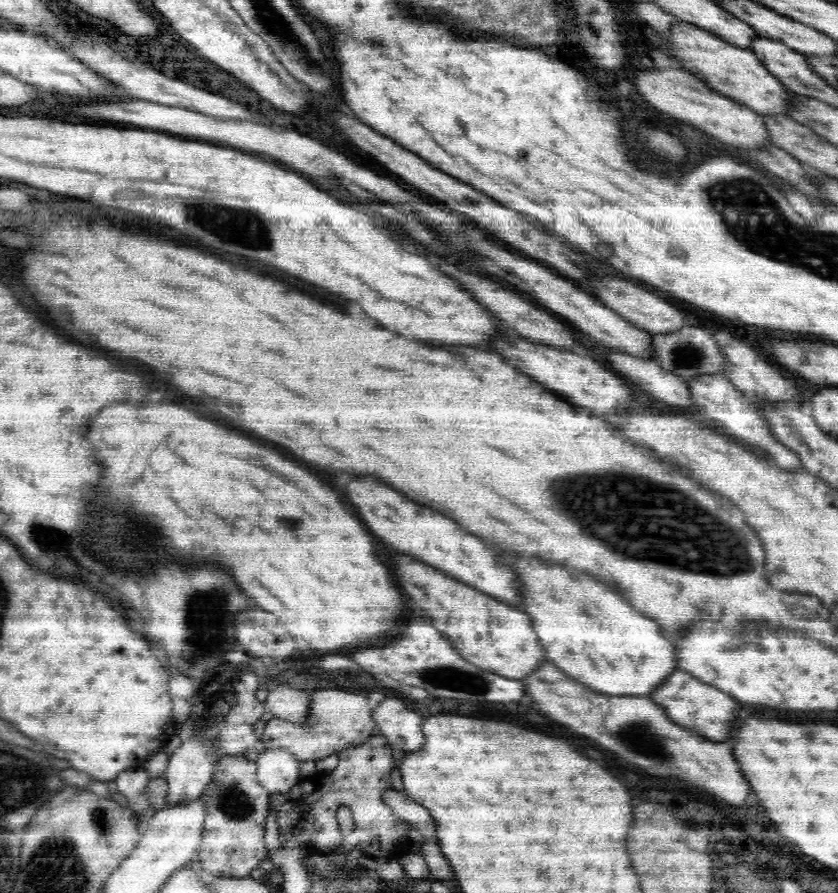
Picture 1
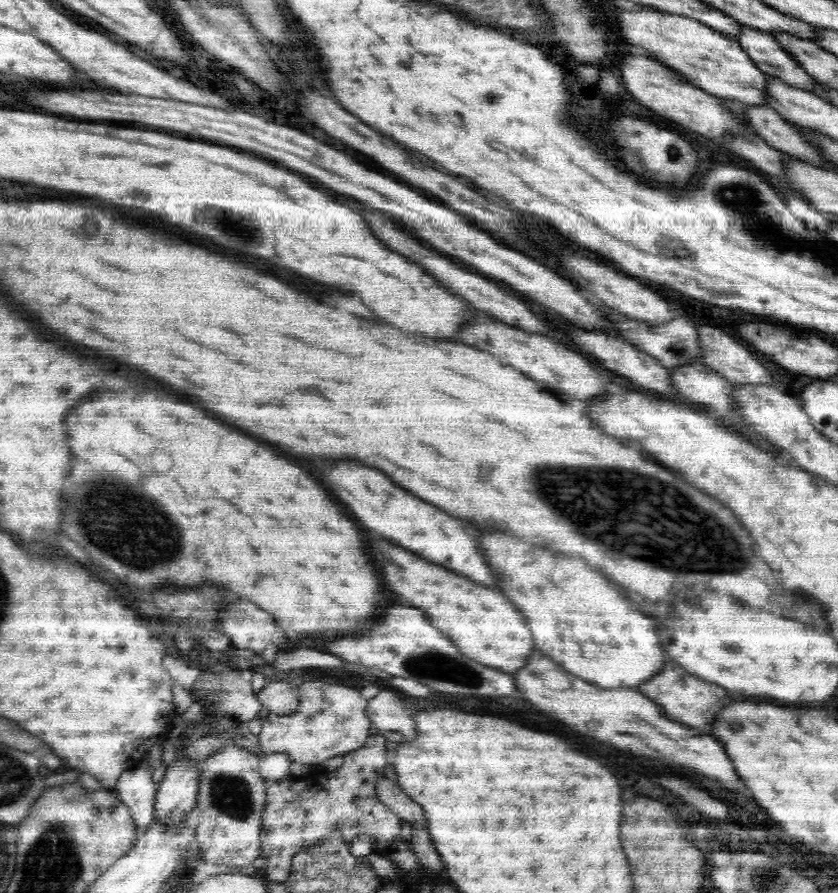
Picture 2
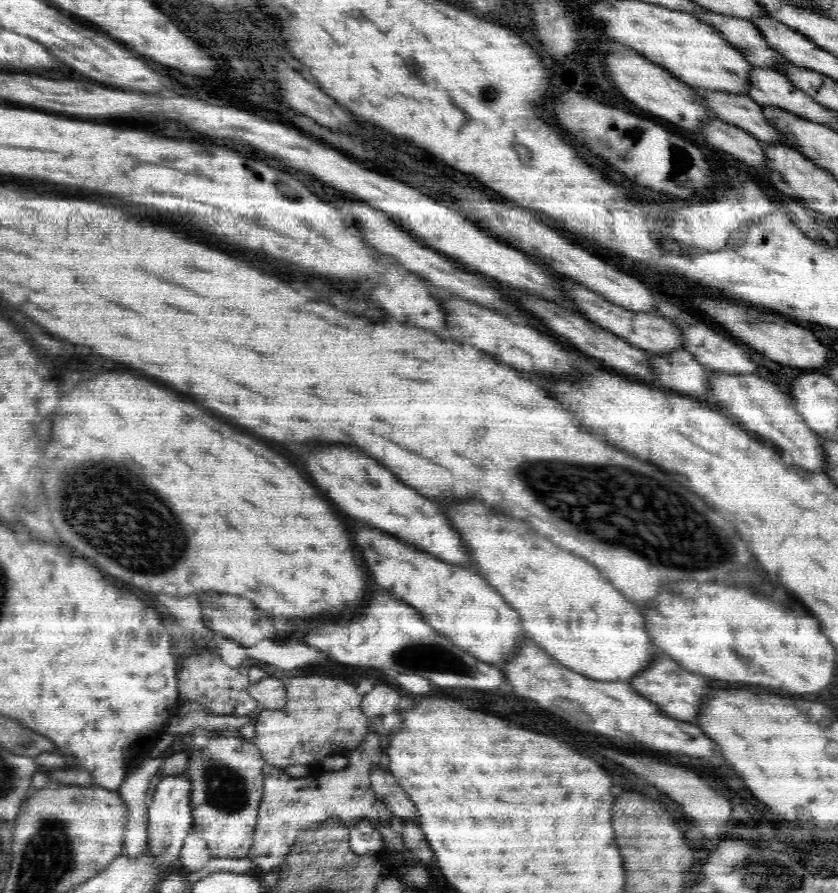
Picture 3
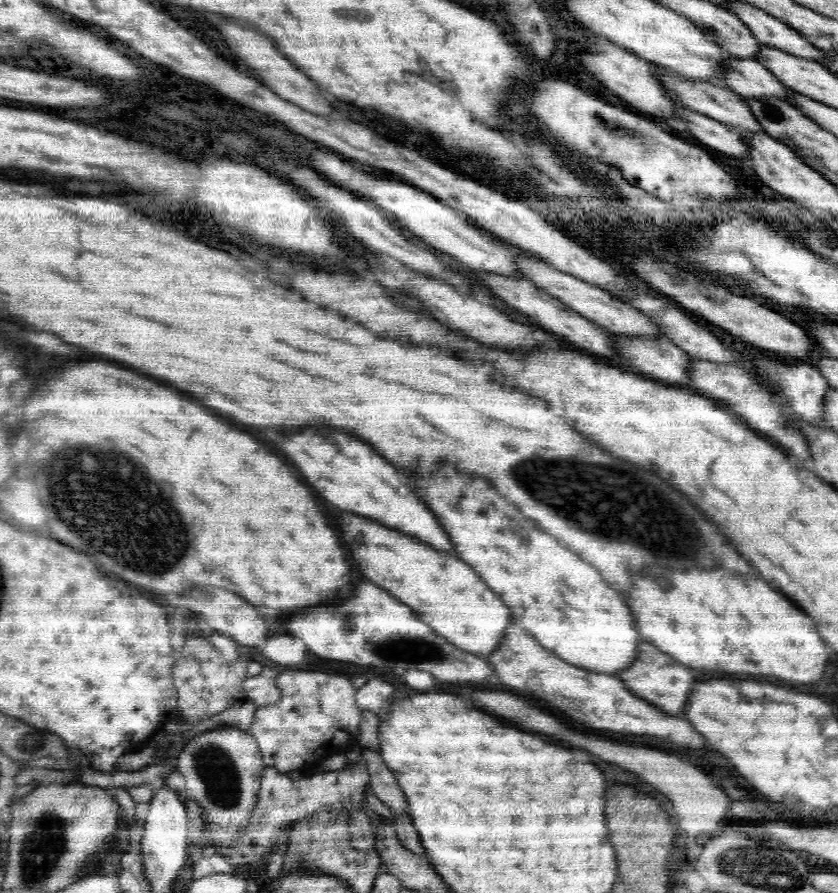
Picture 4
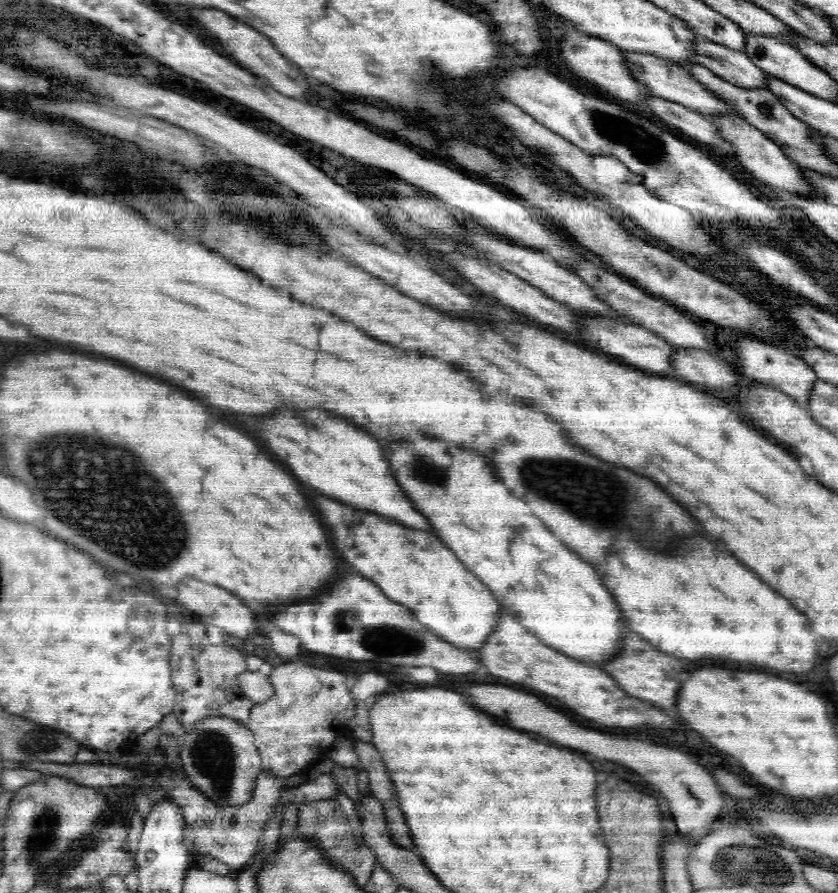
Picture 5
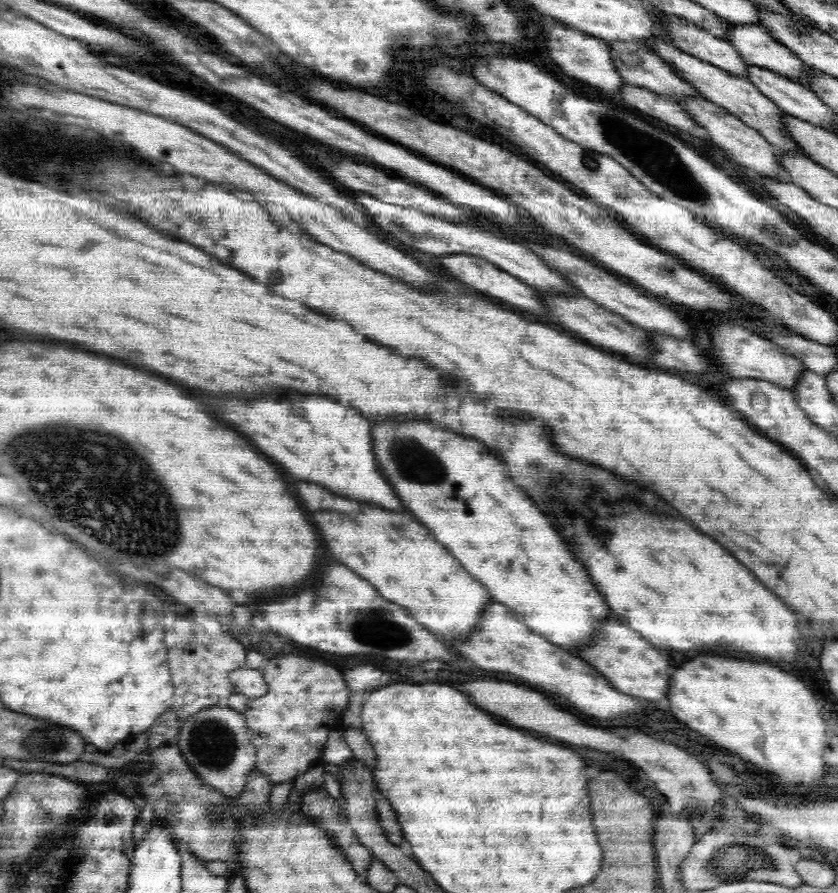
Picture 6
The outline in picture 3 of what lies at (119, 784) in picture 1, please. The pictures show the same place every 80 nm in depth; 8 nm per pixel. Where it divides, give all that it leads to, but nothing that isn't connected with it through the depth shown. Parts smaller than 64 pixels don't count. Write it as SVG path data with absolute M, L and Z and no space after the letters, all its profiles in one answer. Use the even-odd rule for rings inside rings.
M164 758L146 759L130 770L117 792L127 805L128 824L122 855L132 859L140 856L148 841L148 808L151 800L150 779L164 764Z

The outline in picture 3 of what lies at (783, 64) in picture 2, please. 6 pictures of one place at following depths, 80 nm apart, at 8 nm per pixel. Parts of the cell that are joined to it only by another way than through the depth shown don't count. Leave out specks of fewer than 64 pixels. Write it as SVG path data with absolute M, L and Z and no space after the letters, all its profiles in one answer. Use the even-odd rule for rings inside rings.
M703 7L702 10L696 10L696 18L716 29L722 38L744 55L751 66L770 68L778 72L778 66L787 62L778 51L770 47L758 27L754 27L754 23L735 16L732 18L725 14L716 14Z

